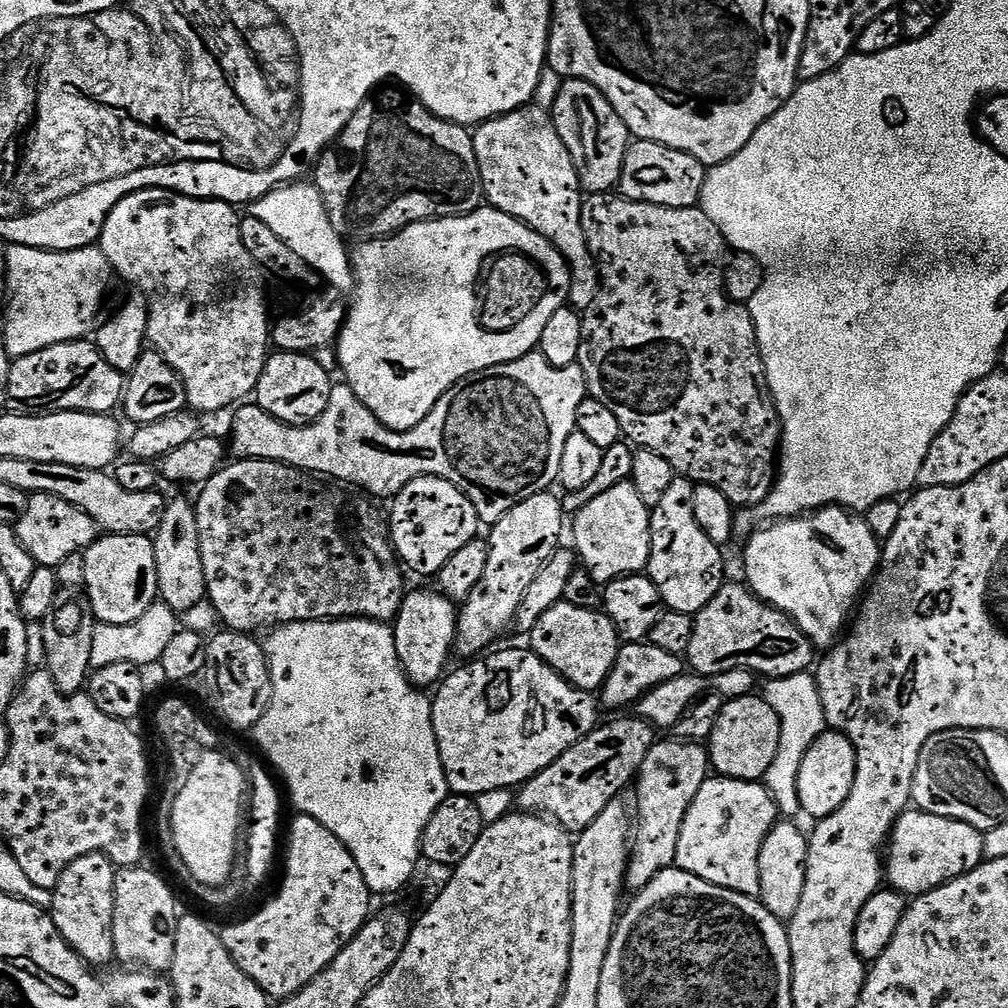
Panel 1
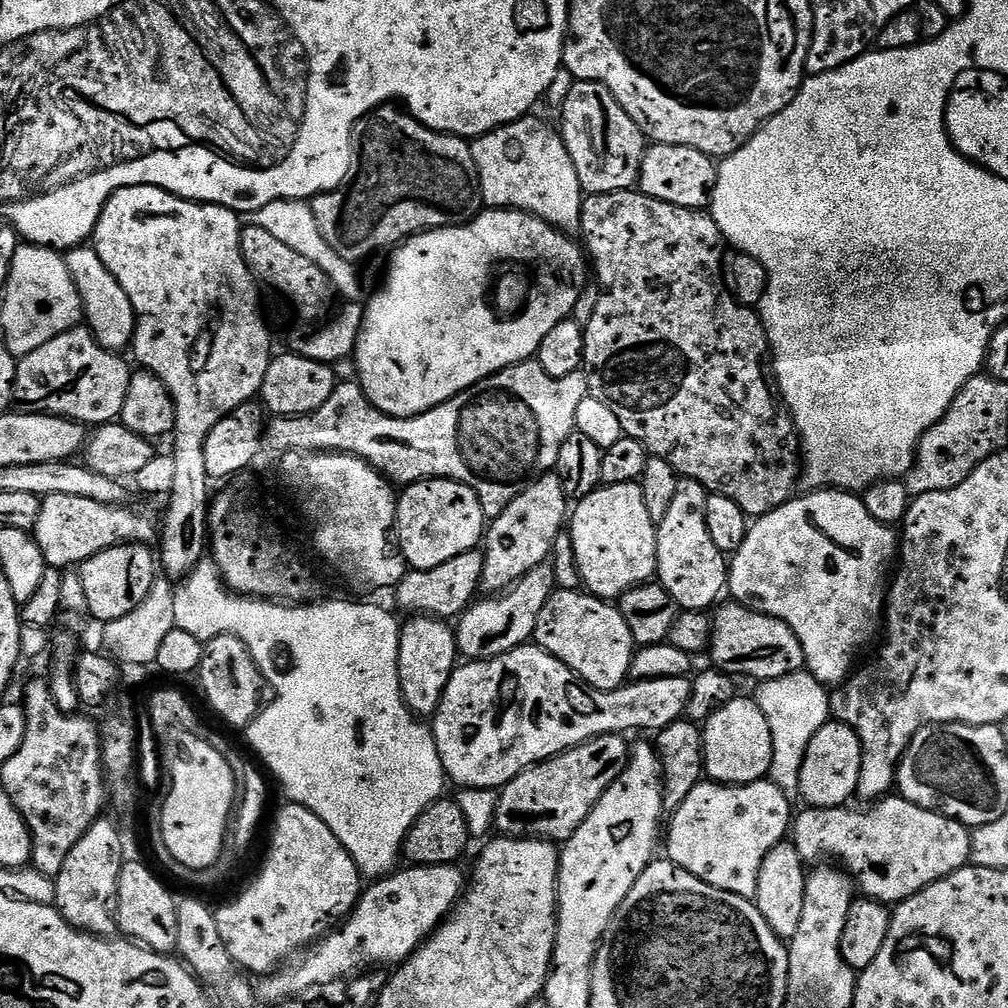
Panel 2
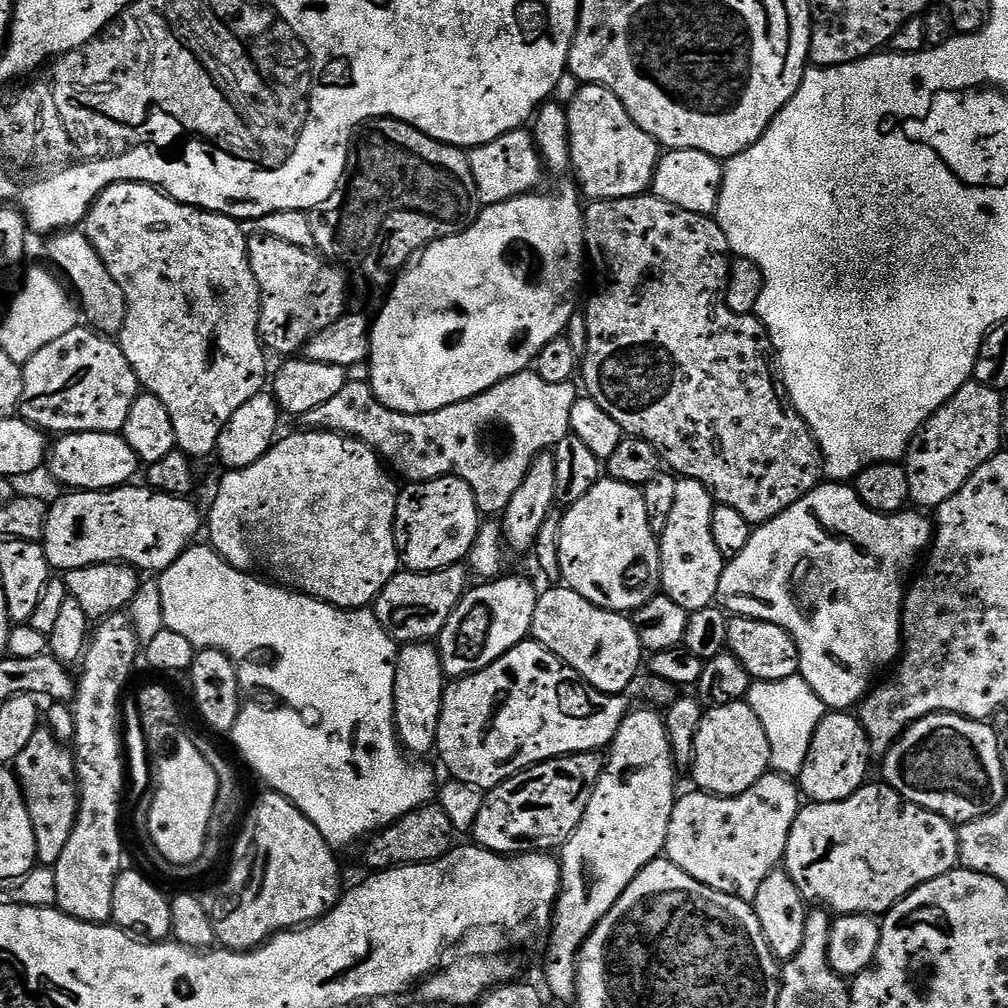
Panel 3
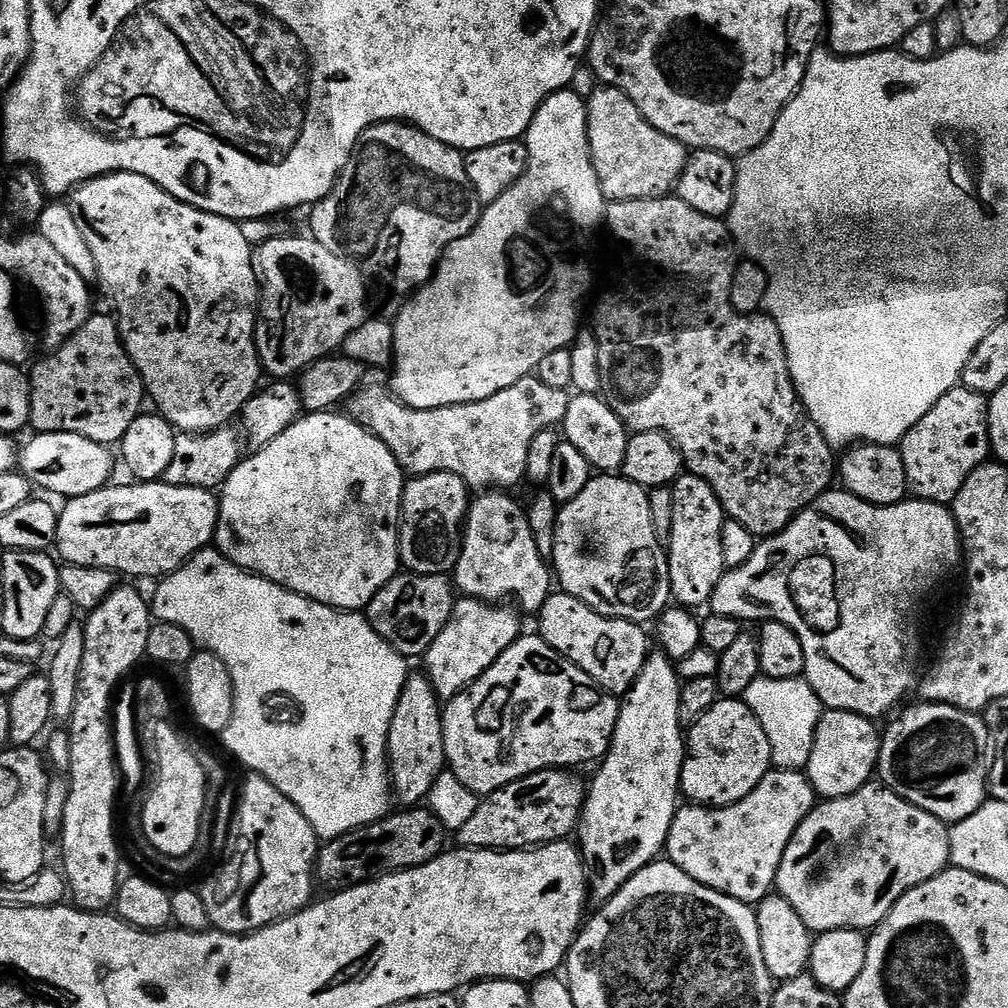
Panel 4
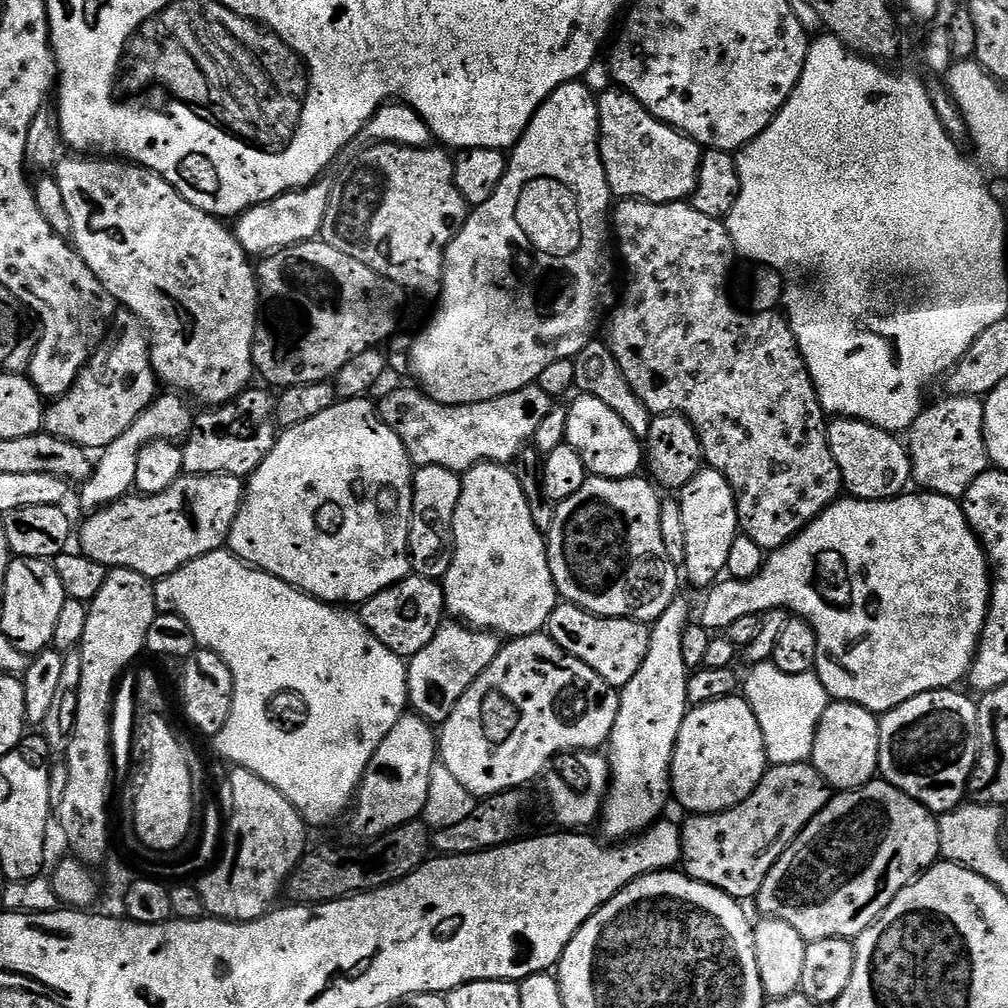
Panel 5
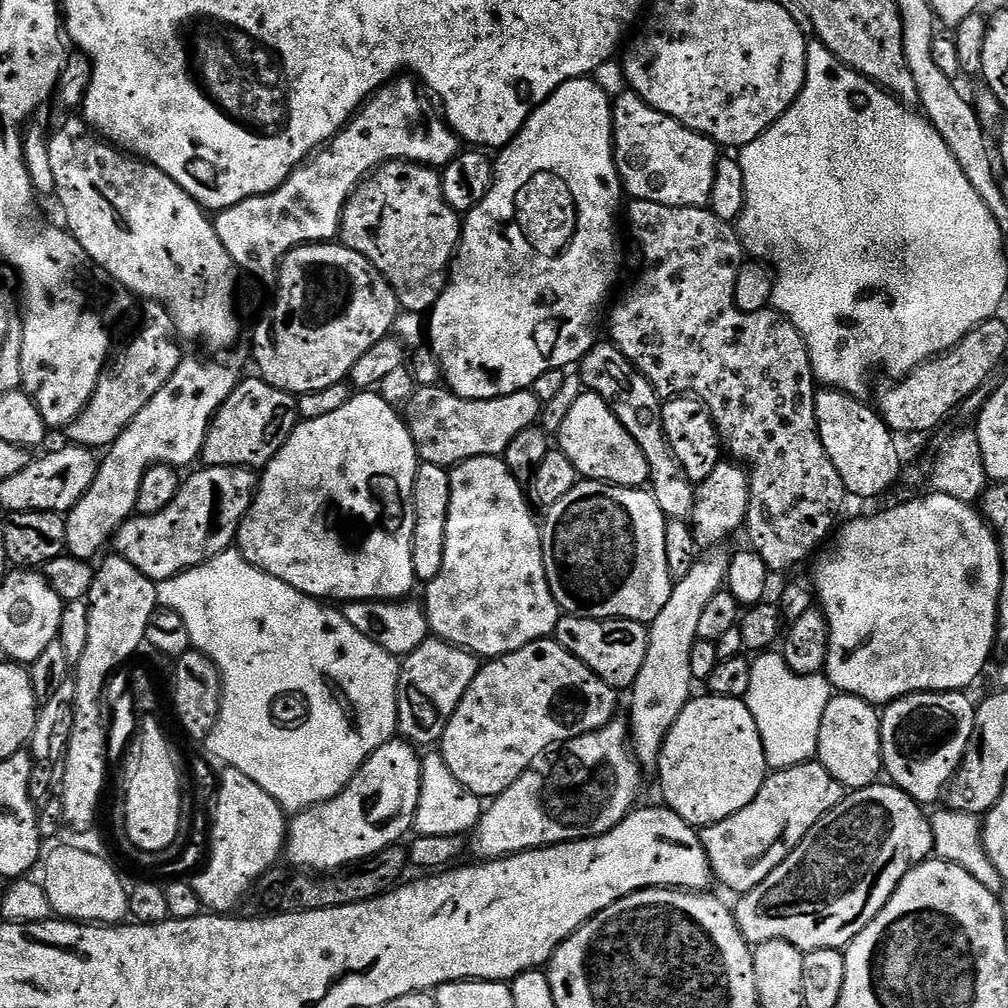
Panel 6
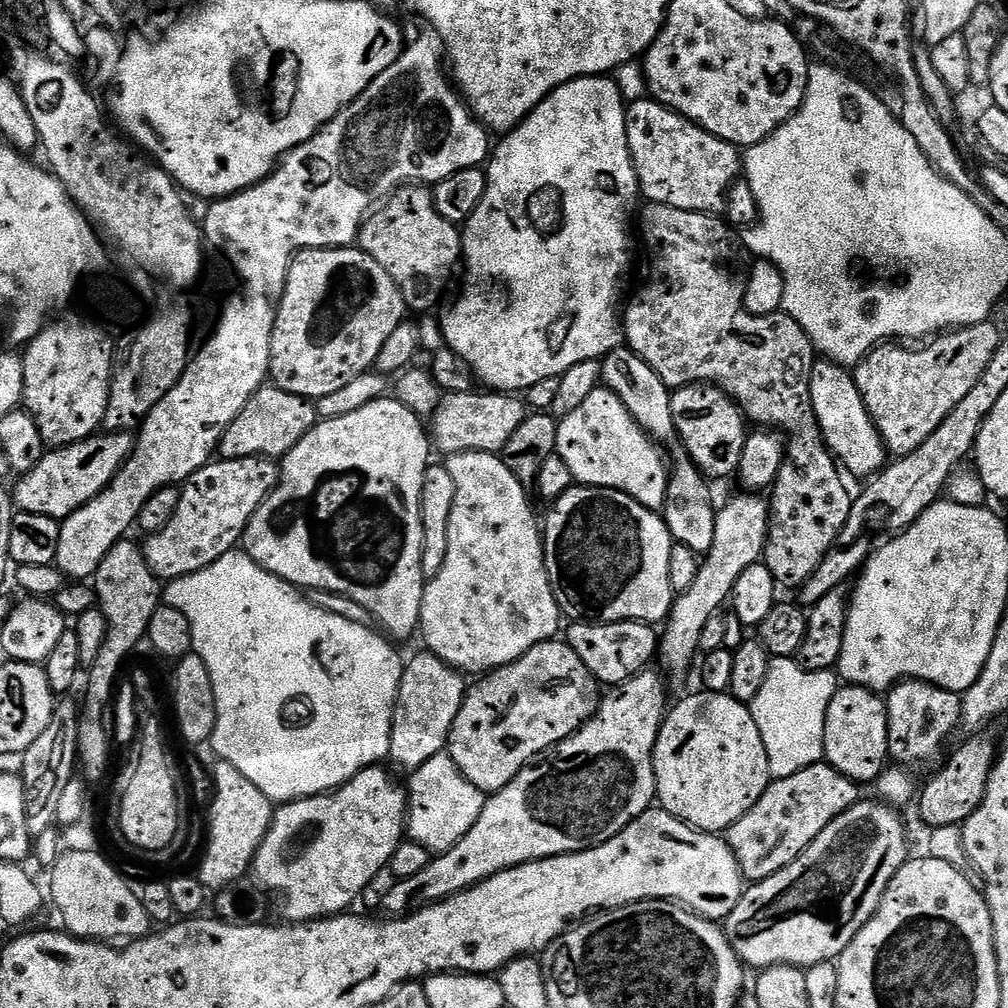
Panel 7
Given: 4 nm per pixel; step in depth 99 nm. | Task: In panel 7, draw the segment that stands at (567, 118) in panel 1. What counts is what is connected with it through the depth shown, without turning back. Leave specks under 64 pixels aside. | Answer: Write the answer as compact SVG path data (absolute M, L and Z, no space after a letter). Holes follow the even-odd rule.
M651 98L627 105L626 138L645 201L691 212L724 212L728 191L742 172L742 152Z

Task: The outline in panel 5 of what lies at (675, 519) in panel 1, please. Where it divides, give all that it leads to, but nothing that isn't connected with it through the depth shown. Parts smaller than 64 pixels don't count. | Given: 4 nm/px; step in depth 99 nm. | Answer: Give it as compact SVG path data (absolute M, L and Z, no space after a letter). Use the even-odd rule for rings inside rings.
M705 466L697 476L690 478L690 482L686 482L684 488L679 489L678 499L686 529L686 554L682 568L687 583L689 580L694 587L707 590L725 575L730 546L734 546L734 538L740 532L736 495L730 482L726 482L718 470Z

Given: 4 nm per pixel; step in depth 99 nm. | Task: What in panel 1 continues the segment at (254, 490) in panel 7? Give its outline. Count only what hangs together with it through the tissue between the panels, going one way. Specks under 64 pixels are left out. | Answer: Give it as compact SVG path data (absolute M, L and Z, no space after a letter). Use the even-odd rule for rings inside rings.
M50 494L29 495L26 514L14 525L18 538L41 568L57 568L70 554L90 547L98 538L96 523L82 510Z

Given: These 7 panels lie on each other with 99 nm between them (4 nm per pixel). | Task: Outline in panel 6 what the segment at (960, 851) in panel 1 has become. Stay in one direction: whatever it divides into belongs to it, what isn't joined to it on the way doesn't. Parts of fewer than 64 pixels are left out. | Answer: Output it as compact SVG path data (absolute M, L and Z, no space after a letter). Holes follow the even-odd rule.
M877 782L868 788L849 791L834 810L830 810L798 842L798 846L754 890L743 893L734 904L738 930L749 945L771 940L790 942L801 952L847 948L890 902L894 890L911 868L917 868L933 855L932 822L925 809L891 782Z

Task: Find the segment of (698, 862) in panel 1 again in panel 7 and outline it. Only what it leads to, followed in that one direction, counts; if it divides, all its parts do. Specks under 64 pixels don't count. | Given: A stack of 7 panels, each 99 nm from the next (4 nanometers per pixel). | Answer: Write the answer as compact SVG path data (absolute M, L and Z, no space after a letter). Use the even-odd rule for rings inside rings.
M826 762L806 766L806 770L790 774L790 778L772 780L762 798L726 830L728 845L745 881L765 880L770 874L790 866L790 862L794 862L794 858L798 858L798 854L802 854L834 818L838 818L838 814L860 803L860 792L861 785Z

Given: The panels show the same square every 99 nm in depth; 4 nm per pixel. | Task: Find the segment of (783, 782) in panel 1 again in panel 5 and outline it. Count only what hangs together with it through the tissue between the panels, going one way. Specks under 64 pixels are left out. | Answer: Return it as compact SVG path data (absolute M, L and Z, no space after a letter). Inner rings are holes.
M771 662L753 664L742 680L742 696L754 710L766 746L769 765L802 764L812 759L814 734L822 714L829 706L830 697L822 682L812 672L782 674Z

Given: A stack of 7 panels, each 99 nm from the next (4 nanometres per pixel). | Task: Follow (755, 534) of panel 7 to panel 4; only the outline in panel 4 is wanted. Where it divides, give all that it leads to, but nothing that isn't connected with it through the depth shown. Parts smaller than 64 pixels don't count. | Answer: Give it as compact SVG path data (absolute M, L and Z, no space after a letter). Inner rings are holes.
M656 650L649 655L632 688L623 697L612 744L597 767L601 768L597 770L596 777L590 780L578 825L578 847L593 901L608 900L635 872L642 870L665 851L670 826L676 817L676 799L682 796L680 775L684 769L686 736L680 722L681 687L677 665L663 651Z

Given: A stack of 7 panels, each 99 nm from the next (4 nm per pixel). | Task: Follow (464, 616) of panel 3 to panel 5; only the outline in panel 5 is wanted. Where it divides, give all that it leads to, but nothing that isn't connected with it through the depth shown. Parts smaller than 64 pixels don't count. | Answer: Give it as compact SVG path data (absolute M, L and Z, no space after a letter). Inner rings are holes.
M445 622L418 654L407 661L408 702L411 711L433 726L450 718L454 706L470 686L494 662L502 647L501 637L469 628L463 622Z

